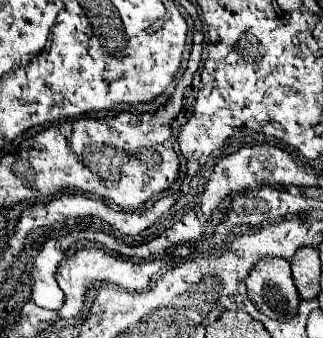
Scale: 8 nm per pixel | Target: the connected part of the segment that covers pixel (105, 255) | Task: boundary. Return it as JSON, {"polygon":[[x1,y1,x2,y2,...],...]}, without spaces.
{"polygon":[[85,247,79,249,75,255,65,257,61,261,61,267,57,267,57,285,63,289,65,293,65,303,59,309,59,317,63,319,71,319,81,315,81,307,83,307,83,295,87,291,89,283,97,283,97,281,107,281,107,283,115,283,119,287,125,287,129,291,137,291,137,289,145,289,151,281,151,277,165,266,165,259,153,259,153,261,127,261,111,251,105,249,97,249,97,247]]}

